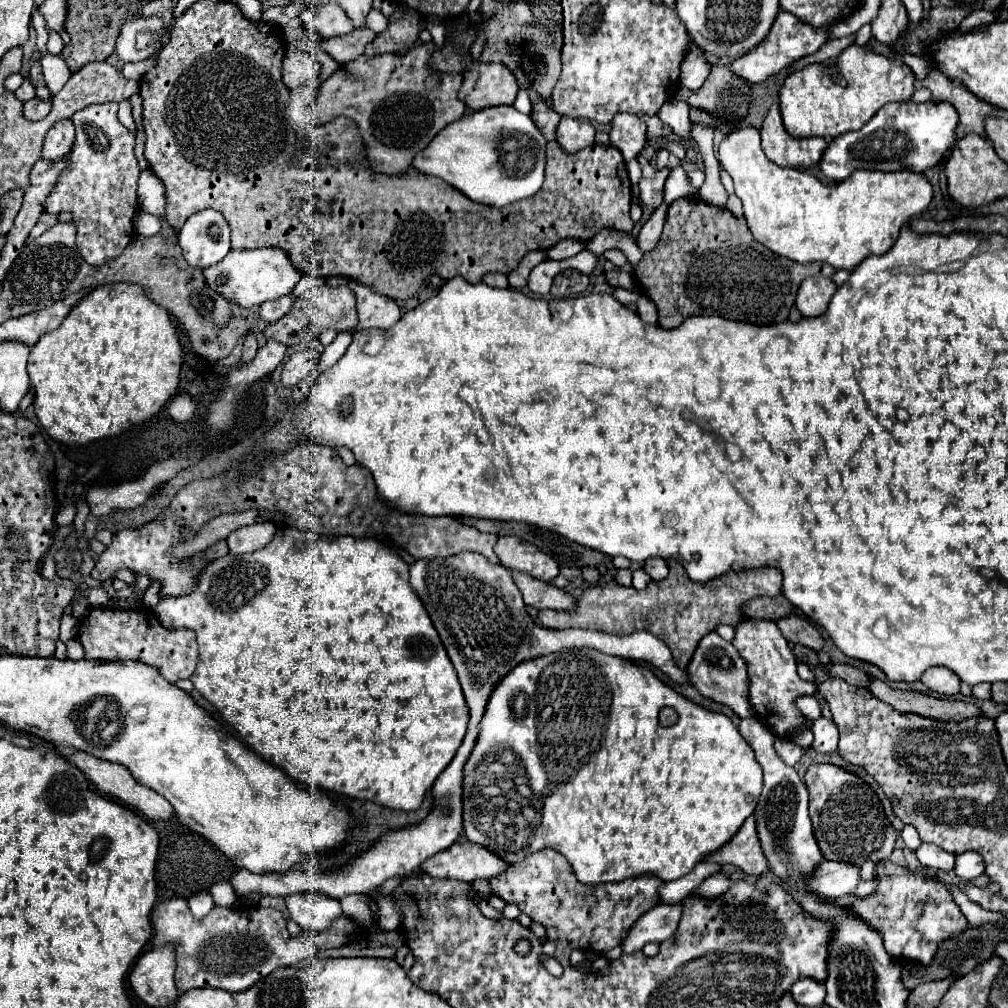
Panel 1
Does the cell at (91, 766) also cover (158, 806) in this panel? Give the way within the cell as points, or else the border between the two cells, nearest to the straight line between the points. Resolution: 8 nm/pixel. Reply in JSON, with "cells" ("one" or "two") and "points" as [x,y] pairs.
{"cells":"one","points":[[124,788]]}

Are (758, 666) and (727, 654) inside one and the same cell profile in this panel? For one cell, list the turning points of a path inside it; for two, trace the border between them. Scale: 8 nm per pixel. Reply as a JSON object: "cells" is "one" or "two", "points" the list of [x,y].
{"cells":"two","points":[[731,642],[748,665],[750,679],[749,699],[756,713],[756,718]]}

